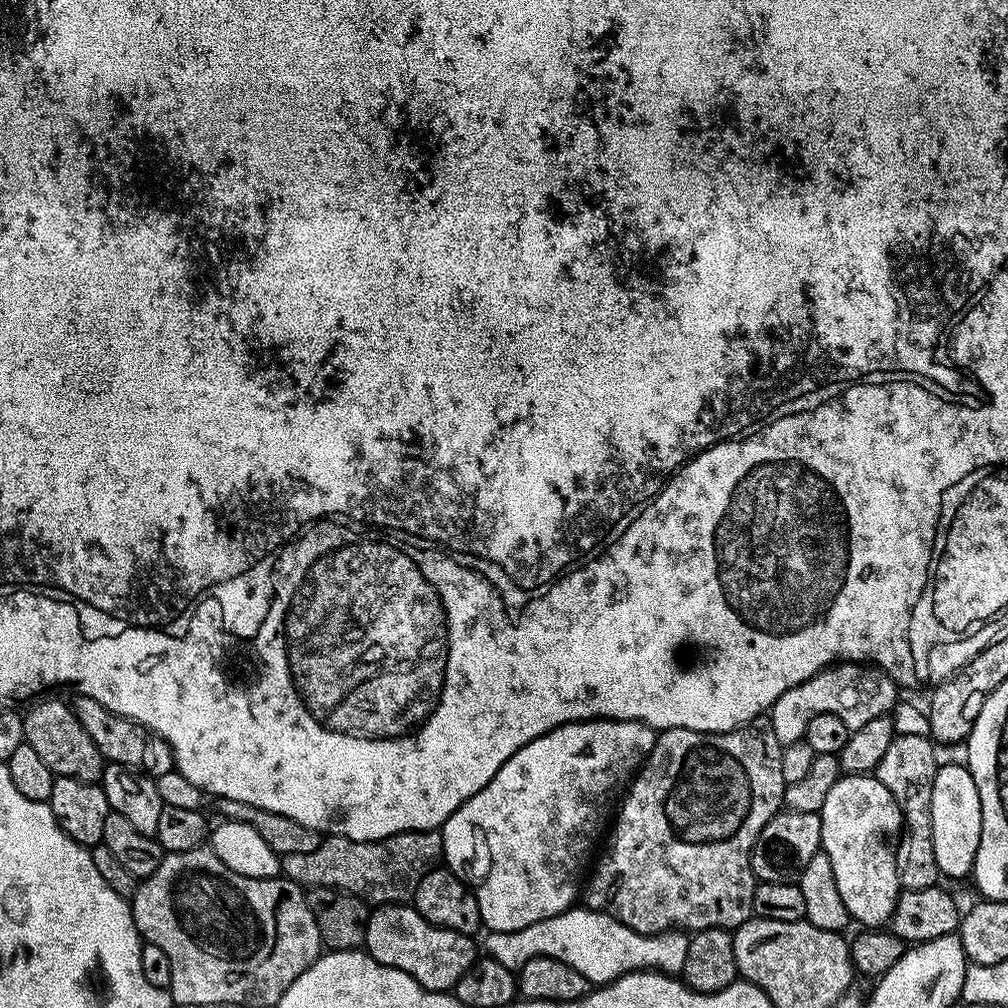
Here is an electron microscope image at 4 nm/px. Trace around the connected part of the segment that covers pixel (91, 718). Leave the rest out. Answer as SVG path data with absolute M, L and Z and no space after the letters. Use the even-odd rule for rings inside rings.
M79 694L73 695L73 697L71 697L70 703L78 722L82 722L82 730L86 730L86 734L90 734L90 738L94 738L98 750L104 755L107 763L134 768L137 772L153 778L173 771L172 747L156 732L152 732L136 720L127 720L125 716L112 712L106 706L102 706L102 702L98 702L98 698Z

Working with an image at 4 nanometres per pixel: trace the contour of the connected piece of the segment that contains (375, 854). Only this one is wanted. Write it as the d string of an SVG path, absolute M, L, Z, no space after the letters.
M436 830L403 832L385 840L351 840L345 836L325 835L318 850L283 857L282 872L305 890L337 888L339 892L354 894L369 906L379 906L411 901L418 882L433 872L443 859L444 837Z

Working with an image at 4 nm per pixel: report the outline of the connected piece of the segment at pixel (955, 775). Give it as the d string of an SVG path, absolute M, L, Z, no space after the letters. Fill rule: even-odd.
M962 765L937 767L934 778L934 790L930 798L932 811L932 837L934 838L934 858L940 867L941 877L953 876L960 880L969 875L974 866L974 858L978 854L980 835L982 834L982 806L978 798L978 786L974 786L974 778Z

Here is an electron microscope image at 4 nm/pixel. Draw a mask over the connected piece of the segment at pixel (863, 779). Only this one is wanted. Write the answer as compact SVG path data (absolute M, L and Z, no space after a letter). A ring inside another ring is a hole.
M875 774L866 776L841 775L839 780L830 786L830 794L826 794L826 802L822 802L819 810L822 822L821 849L830 858L830 866L834 866L834 882L838 882L838 894L842 894L842 902L846 902L846 910L853 921L856 920L868 930L876 930L887 925L892 919L892 911L896 899L901 894L900 872L896 869L896 853L884 839L888 832L900 832L904 816L900 813L898 802L886 786Z

